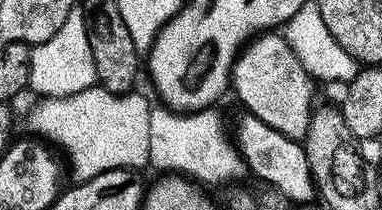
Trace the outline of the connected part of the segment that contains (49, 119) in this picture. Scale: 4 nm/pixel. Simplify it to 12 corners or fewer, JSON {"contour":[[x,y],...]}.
{"contour":[[99,84],[28,113],[77,182],[140,171],[153,106]]}

